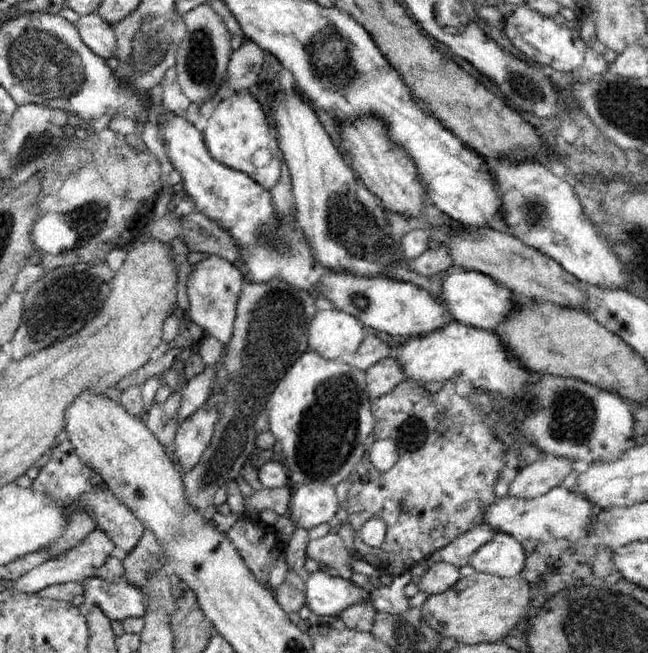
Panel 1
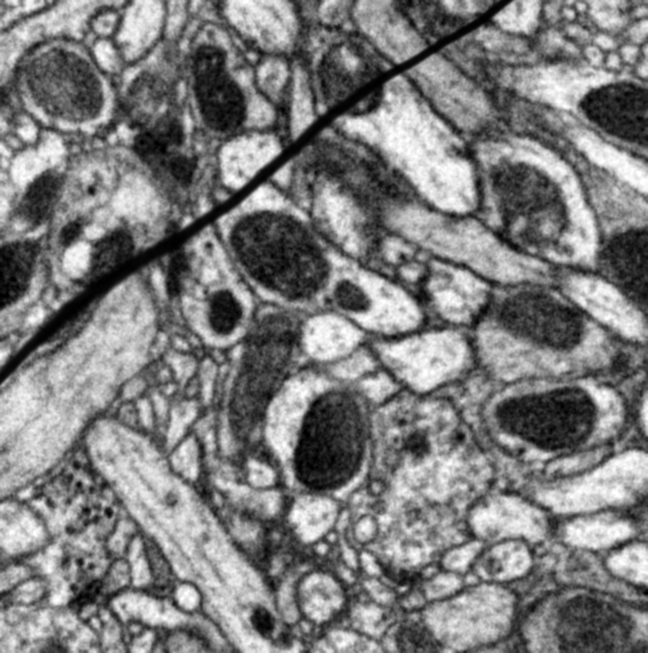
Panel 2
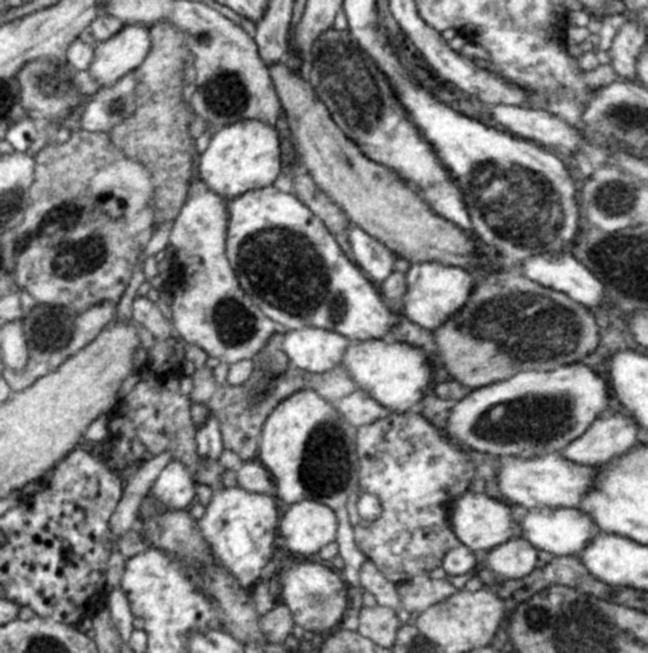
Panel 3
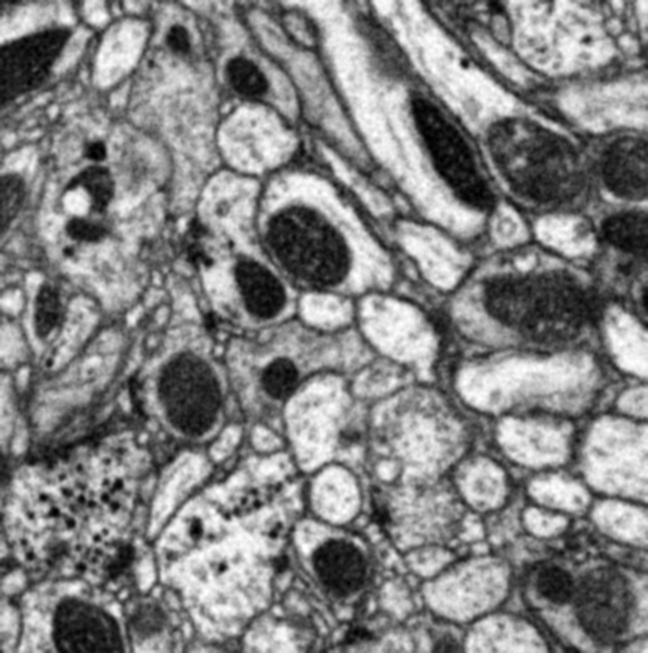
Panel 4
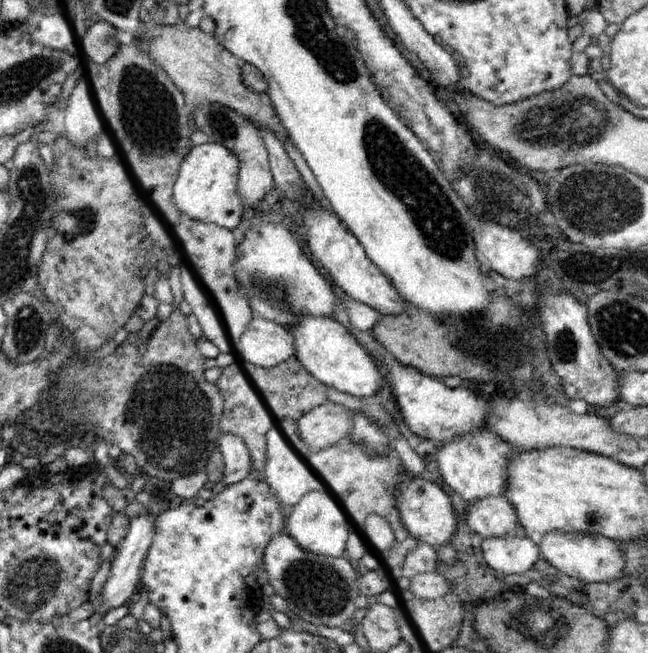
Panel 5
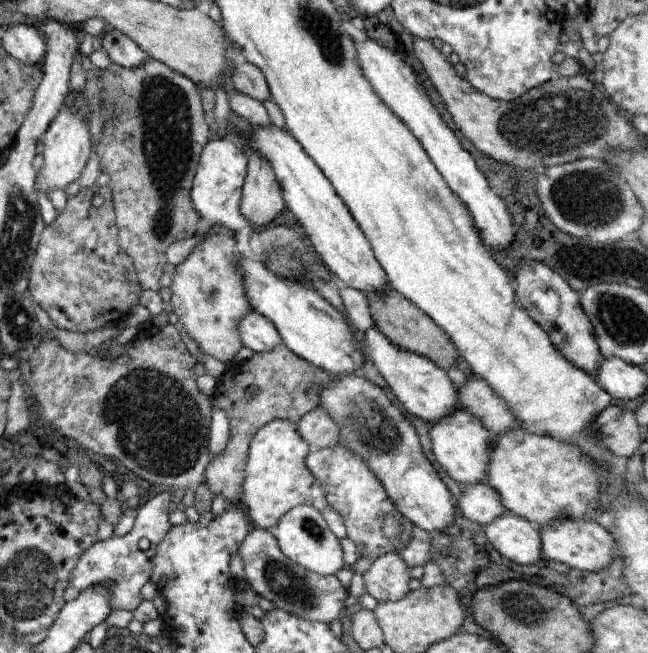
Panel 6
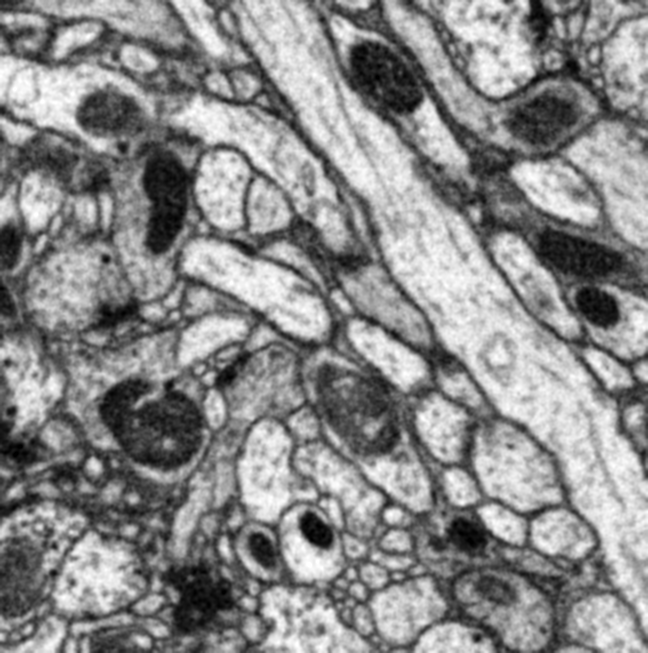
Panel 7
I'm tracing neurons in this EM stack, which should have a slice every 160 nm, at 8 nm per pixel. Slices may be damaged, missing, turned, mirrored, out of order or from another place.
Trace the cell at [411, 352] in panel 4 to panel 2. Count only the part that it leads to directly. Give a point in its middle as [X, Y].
[431, 359]

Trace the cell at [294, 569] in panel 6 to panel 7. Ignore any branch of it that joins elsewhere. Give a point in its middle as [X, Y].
[258, 549]

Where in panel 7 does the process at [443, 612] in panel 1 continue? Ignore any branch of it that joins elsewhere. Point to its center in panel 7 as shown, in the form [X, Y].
[401, 612]

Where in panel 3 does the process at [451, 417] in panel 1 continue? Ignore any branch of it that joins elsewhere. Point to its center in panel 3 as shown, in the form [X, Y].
[415, 473]

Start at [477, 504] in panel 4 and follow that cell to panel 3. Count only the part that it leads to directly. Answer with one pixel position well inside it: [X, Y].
[481, 524]

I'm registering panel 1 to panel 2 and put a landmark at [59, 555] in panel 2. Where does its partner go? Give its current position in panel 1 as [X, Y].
[46, 546]

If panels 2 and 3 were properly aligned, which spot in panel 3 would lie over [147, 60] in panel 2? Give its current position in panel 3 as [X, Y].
[146, 50]

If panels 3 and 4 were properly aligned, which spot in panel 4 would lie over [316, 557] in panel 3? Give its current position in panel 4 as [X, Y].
[344, 526]

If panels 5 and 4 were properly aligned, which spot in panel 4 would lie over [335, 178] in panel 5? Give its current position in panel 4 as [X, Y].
[369, 141]

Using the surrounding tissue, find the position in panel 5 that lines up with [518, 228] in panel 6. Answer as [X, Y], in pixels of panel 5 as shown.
[513, 231]

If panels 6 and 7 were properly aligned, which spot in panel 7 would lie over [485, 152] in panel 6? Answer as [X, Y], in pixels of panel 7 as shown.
[486, 146]

